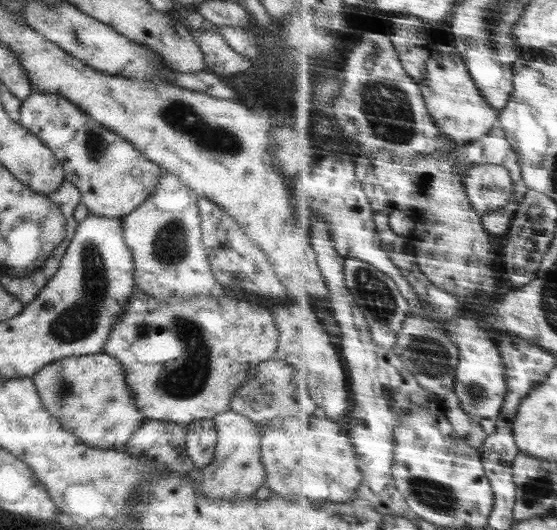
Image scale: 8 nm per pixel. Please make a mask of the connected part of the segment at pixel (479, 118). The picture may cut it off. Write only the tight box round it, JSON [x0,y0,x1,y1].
[420,46,500,146]

